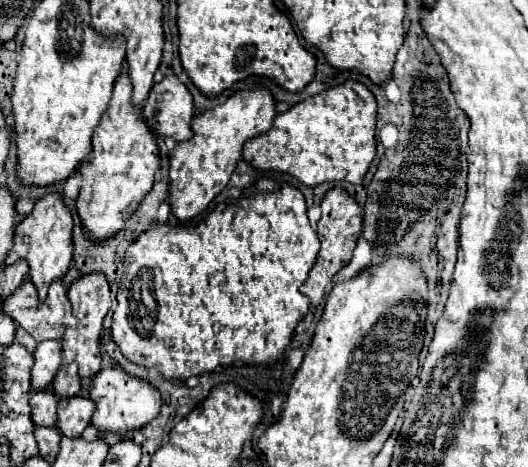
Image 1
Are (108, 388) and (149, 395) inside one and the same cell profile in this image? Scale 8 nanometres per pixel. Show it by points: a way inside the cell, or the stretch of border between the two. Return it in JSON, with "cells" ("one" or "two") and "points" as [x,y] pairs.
{"cells":"one","points":[[111,402],[126,406]]}

